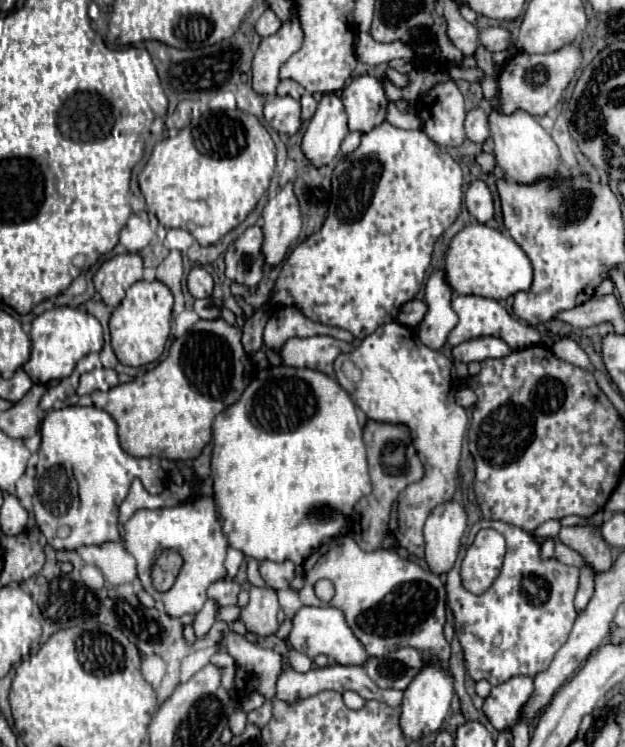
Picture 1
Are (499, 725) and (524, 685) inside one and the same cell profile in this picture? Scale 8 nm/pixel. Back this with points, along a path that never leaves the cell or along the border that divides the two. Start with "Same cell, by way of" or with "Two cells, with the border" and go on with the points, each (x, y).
Same cell, by way of (499, 716), (507, 714)

